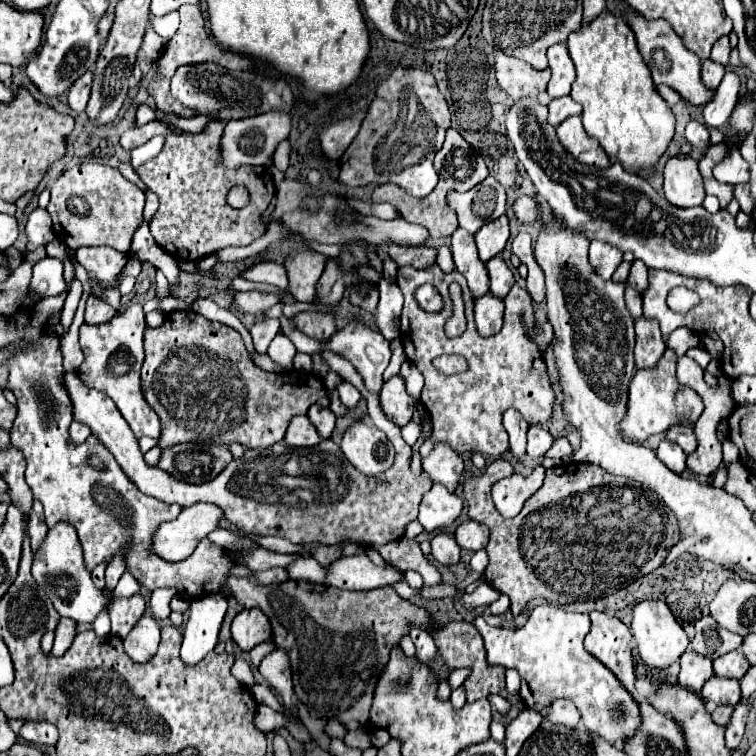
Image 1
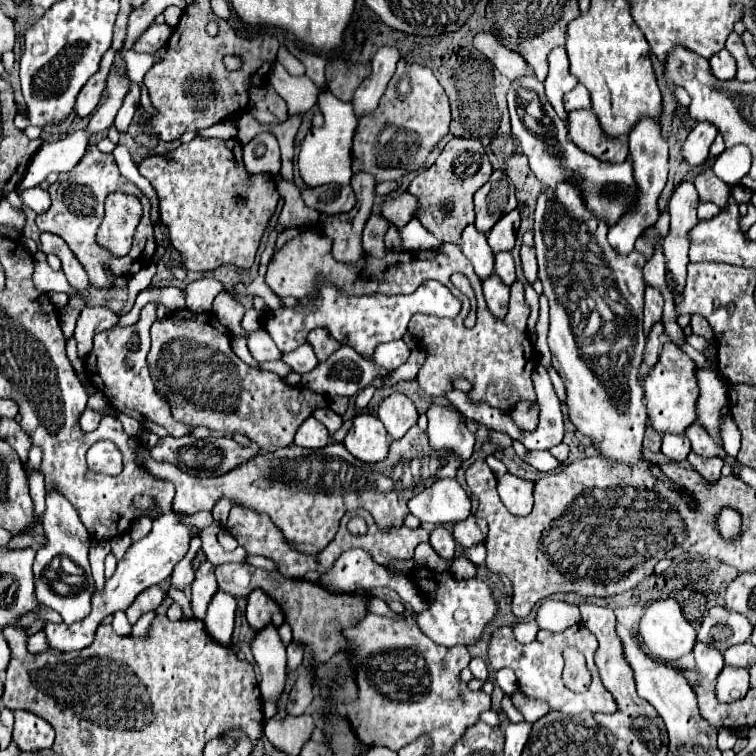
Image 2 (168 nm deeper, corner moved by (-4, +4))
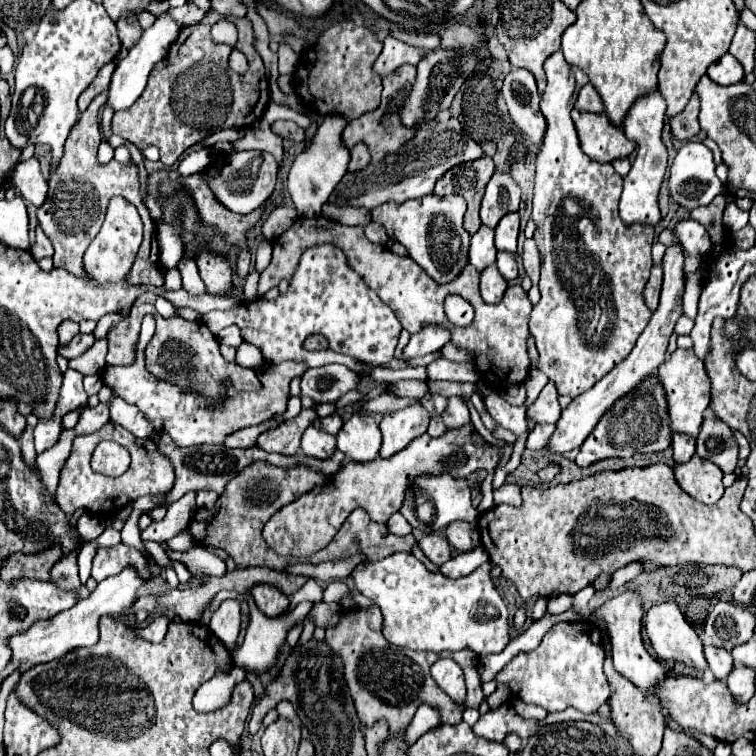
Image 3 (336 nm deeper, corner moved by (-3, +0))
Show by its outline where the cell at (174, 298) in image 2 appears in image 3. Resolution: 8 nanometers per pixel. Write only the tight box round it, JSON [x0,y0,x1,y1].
[69,337,107,375]

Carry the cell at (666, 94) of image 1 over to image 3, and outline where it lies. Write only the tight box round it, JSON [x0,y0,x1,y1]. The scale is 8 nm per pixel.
[670,95,699,141]

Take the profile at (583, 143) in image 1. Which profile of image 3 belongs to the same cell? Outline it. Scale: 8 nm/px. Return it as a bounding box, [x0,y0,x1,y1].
[571,109,627,163]

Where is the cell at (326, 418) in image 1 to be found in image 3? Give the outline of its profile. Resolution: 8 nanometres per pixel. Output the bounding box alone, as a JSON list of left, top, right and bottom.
[313,415,343,435]

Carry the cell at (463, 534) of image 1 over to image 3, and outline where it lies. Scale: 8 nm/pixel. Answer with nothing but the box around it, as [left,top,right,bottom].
[447,521,481,551]

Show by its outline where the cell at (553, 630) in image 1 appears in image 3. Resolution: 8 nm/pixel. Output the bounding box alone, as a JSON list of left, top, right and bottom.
[495,621,609,715]

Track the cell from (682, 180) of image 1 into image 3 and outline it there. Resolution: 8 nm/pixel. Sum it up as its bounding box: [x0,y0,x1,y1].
[549,231,685,453]

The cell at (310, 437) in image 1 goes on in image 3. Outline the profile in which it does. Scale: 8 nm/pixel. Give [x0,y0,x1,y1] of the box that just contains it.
[301,425,335,459]

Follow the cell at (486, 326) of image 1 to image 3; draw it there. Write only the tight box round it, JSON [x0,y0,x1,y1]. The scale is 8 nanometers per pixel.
[481,265,507,303]

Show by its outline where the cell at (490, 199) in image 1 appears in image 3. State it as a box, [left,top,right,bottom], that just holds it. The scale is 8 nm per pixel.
[479,171,521,229]

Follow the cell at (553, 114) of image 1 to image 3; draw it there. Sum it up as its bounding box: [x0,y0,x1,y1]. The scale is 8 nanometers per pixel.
[575,83,603,113]

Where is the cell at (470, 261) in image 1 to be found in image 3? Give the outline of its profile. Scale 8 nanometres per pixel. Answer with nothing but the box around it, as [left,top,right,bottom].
[469,225,497,271]

